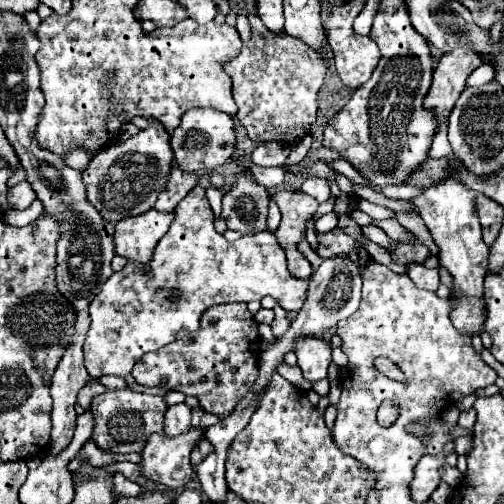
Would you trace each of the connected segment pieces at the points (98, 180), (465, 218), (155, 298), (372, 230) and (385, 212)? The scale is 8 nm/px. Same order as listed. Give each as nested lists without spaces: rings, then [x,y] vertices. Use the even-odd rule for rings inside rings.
[[[152,120],[146,130],[124,142],[110,144],[92,158],[88,168],[82,172],[88,188],[88,200],[108,222],[120,222],[124,218],[148,212],[158,194],[166,188],[172,166],[174,154],[170,148],[170,134],[160,122]]]
[[[458,176],[442,180],[440,184],[428,188],[426,192],[410,198],[428,226],[436,246],[440,266],[452,276],[452,324],[460,334],[478,336],[484,330],[486,306],[484,306],[484,276],[488,268],[488,246],[482,240],[482,228],[474,210],[474,196],[470,188],[458,182]]]
[[[196,186],[180,202],[180,208],[176,208],[170,230],[158,242],[148,270],[140,268],[140,264],[136,264],[136,262],[128,262],[120,272],[112,274],[104,282],[100,294],[92,300],[92,304],[90,304],[92,326],[88,330],[86,344],[84,344],[86,370],[92,378],[100,378],[104,374],[116,374],[116,376],[122,376],[134,392],[164,396],[166,394],[164,388],[144,388],[144,386],[138,386],[132,378],[132,366],[146,352],[156,352],[158,348],[194,332],[200,326],[202,312],[214,304],[250,302],[250,300],[260,300],[264,296],[272,296],[280,302],[280,306],[284,310],[298,312],[306,300],[308,284],[310,284],[310,278],[300,280],[288,272],[286,254],[278,246],[278,240],[272,232],[248,234],[232,244],[222,234],[218,234],[214,230],[212,210],[210,210],[210,204],[206,198],[206,190],[202,186]]]
[[[364,226],[364,234],[366,234],[374,244],[386,248],[388,252],[394,252],[394,250],[396,250],[396,244],[394,244],[394,242],[386,236],[386,232],[380,230],[378,226]]]
[[[360,200],[360,202],[358,202],[358,208],[360,208],[362,212],[366,212],[372,220],[388,220],[388,218],[396,218],[396,214],[394,214],[392,210],[384,208],[384,206],[370,204],[370,202],[366,202],[366,200]]]

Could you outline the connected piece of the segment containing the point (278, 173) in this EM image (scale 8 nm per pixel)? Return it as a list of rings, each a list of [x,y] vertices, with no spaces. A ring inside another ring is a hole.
[[[248,164],[248,170],[256,178],[256,182],[260,186],[266,186],[266,188],[276,188],[276,186],[282,186],[286,182],[286,172],[280,168],[262,168],[256,164]]]

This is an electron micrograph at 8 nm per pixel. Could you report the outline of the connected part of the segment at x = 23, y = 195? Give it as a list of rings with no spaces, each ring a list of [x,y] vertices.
[[[24,180],[8,190],[8,202],[14,210],[26,210],[36,200],[36,192],[32,192],[32,186]]]

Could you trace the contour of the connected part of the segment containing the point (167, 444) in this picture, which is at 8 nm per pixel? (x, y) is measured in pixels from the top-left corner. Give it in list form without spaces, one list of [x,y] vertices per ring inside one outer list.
[[[190,428],[184,436],[176,436],[176,438],[168,438],[164,434],[148,436],[146,446],[140,452],[142,456],[138,462],[140,474],[172,490],[184,488],[192,478],[190,434],[196,434],[196,442],[198,442],[202,436],[202,428]]]

